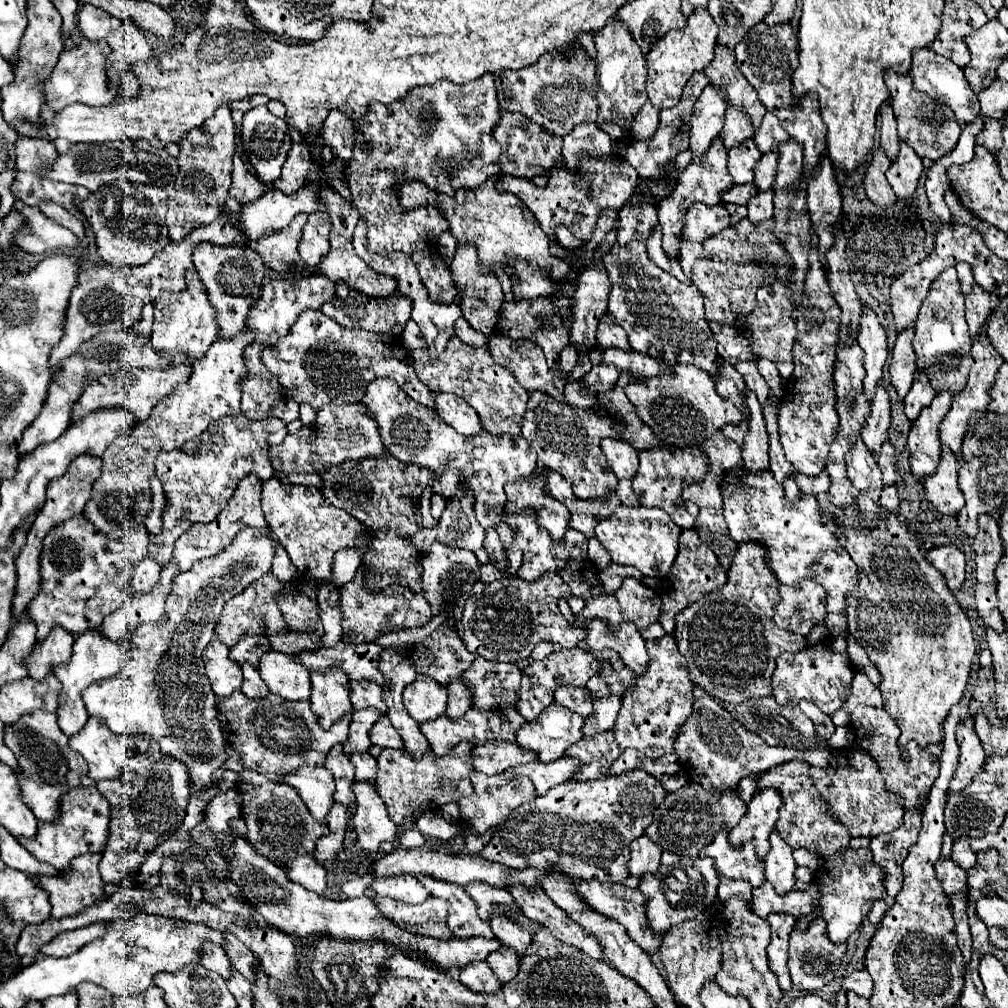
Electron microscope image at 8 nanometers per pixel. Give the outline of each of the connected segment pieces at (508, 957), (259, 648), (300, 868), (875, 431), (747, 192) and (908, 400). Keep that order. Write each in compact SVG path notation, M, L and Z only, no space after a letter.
M501 946L497 952L491 952L491 956L487 958L487 964L491 966L491 970L503 980L509 982L517 976L519 970L519 954L513 948Z
M241 636L237 644L231 646L231 660L235 660L237 664L249 662L255 668L259 666L259 658L269 650L269 640L267 636Z
M303 854L297 856L291 864L283 864L285 872L287 872L287 880L301 884L303 888L323 894L325 886L327 886L327 872L325 868L313 858L313 854Z
M879 382L879 388L875 390L875 396L871 400L871 414L867 416L865 424L863 424L863 440L867 444L867 448L873 452L873 456L879 456L879 448L883 444L883 440L887 438L891 426L891 408L889 408L889 394L883 388L883 384Z
M735 184L731 190L727 190L721 196L721 202L733 202L733 204L747 204L747 200L751 200L751 196L755 196L757 190L753 184Z
M917 372L915 382L913 382L911 390L907 392L907 396L905 396L905 400L903 400L907 418L913 422L913 420L919 416L921 408L931 404L931 400L935 398L935 394L937 394L937 392L931 388L931 382L929 382L929 378L925 376L925 372Z

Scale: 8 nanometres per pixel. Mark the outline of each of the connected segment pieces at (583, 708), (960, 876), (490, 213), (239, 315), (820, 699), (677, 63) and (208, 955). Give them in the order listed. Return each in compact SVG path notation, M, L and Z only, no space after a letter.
M561 686L555 692L555 702L577 712L579 716L589 716L593 712L593 698L589 690L583 688L571 688L571 686Z
M941 856L935 862L935 872L937 872L937 880L941 882L947 898L951 898L951 894L955 894L955 892L967 890L967 872L963 868L959 868L951 858Z
M491 178L483 186L471 190L471 192L459 190L453 198L445 198L443 194L437 194L437 192L429 190L421 182L405 182L399 188L399 198L401 198L403 208L415 208L415 206L421 206L421 204L437 204L441 214L447 218L449 230L455 236L455 240L473 242L479 250L481 264L485 264L491 270L505 268L505 256L527 258L527 260L537 260L537 264L545 272L547 272L547 268L551 268L549 274L555 282L565 280L565 276L569 276L573 272L571 266L549 254L551 242L543 234L543 230L539 228L533 214L525 206L521 206L521 200L517 200L513 194L497 192L495 180L497 178Z
M211 242L197 244L193 252L193 264L199 272L199 278L203 286L207 288L209 302L217 310L217 320L219 320L219 334L223 336L233 336L239 334L245 326L245 318L249 312L249 298L251 304L255 304L255 298L259 298L259 290L263 286L263 276L265 276L265 266L253 250L243 250L239 246L217 246Z
M819 642L819 644L809 644L797 654L781 654L777 660L777 668L771 678L773 686L773 698L779 706L799 700L809 700L813 702L821 712L833 714L843 706L847 696L851 694L851 682L853 682L853 668L847 658L837 654L829 642Z
M695 8L693 14L687 18L685 28L667 32L645 56L647 64L647 94L653 106L671 108L679 102L683 86L691 78L693 72L701 72L713 60L713 50L717 42L717 24L711 20L707 8Z
M203 944L203 956L201 956L201 964L207 970L219 972L225 980L231 976L231 962L229 956L225 954L225 950L217 944Z

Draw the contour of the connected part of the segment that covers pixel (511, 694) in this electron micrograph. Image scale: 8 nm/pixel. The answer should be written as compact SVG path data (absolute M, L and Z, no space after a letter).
M477 656L463 678L473 692L473 708L495 710L503 702L517 702L517 688L521 682L521 670L517 664L483 660Z

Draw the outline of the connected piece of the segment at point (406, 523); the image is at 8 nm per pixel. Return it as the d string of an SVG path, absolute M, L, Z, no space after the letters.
M389 452L365 460L347 460L339 468L331 468L321 476L323 496L337 508L349 512L355 520L369 528L399 528L403 534L421 530L419 498L425 488L439 480L429 468L403 464Z

